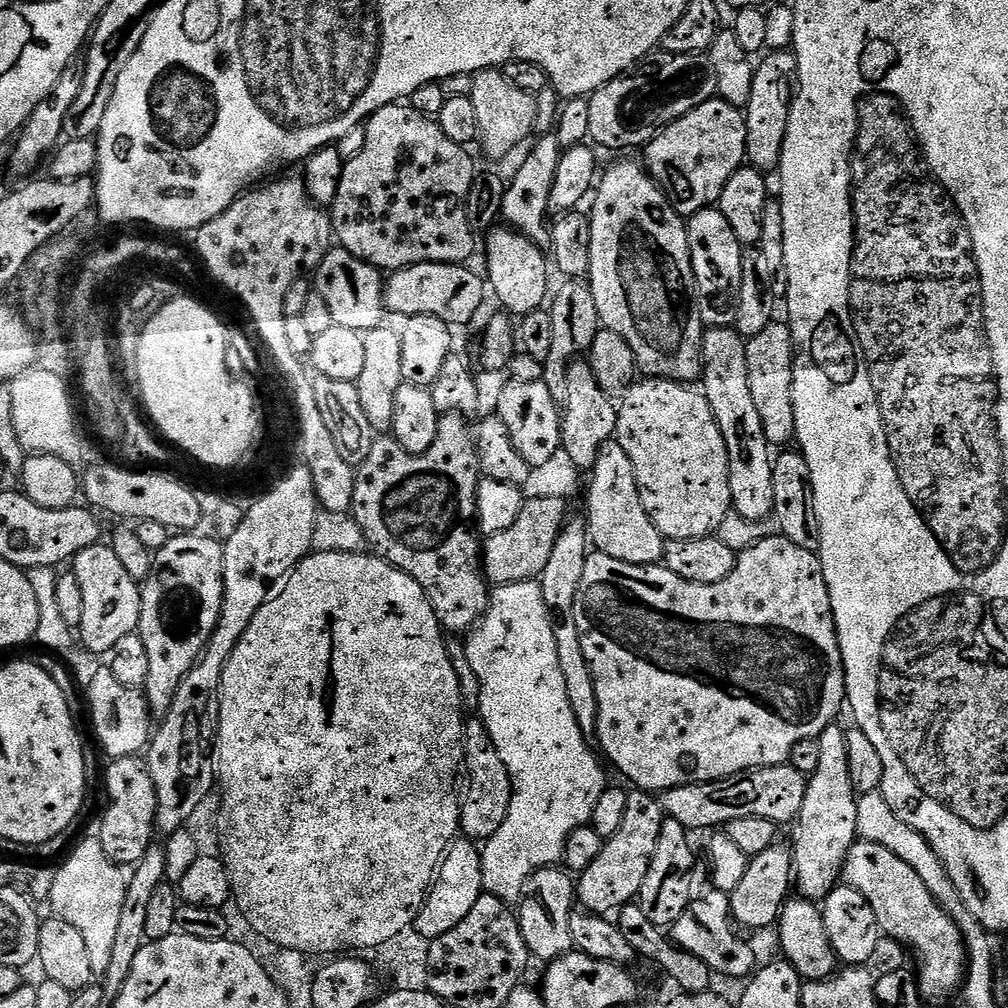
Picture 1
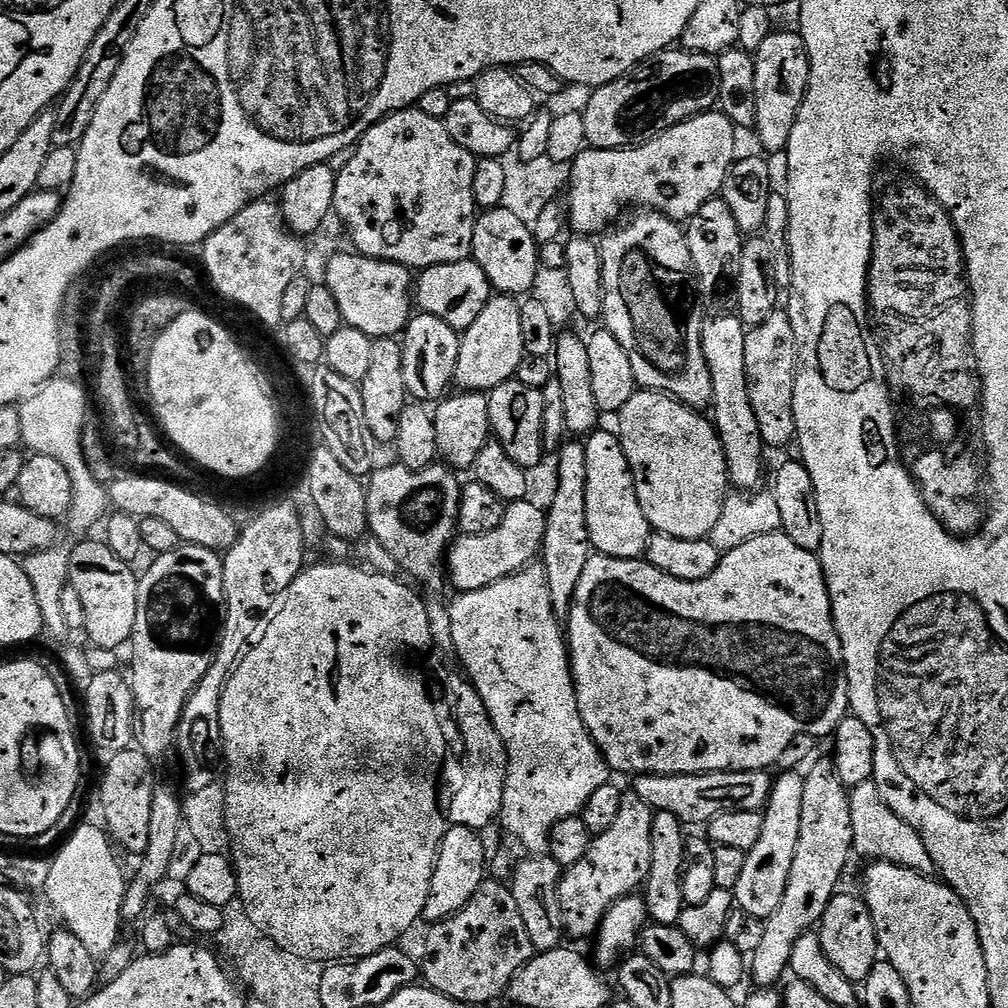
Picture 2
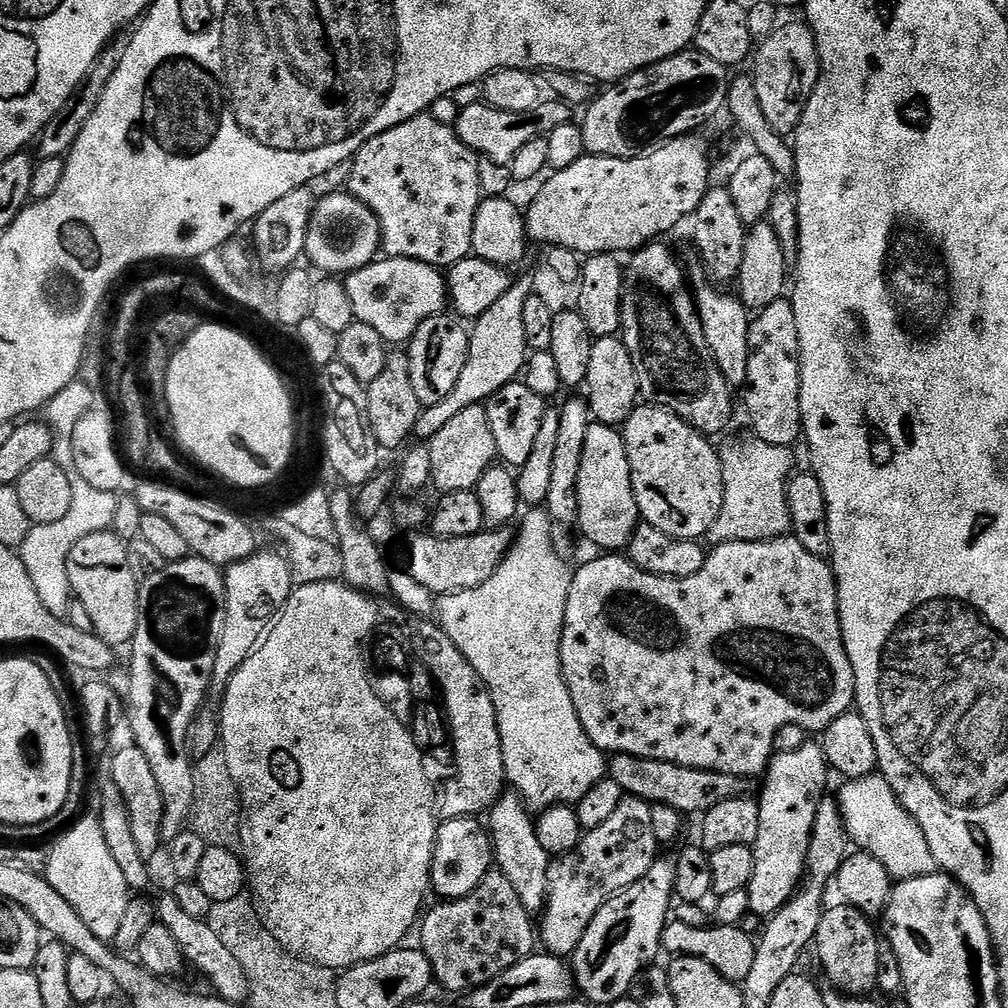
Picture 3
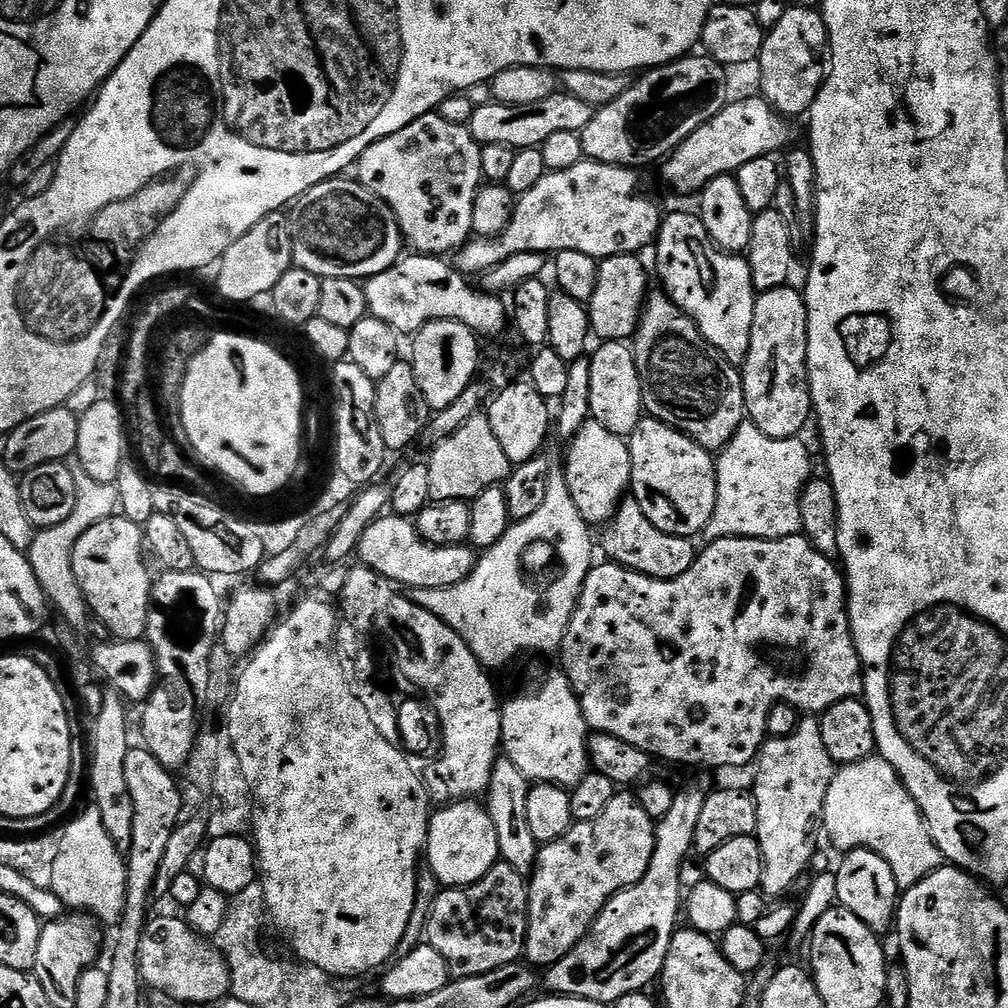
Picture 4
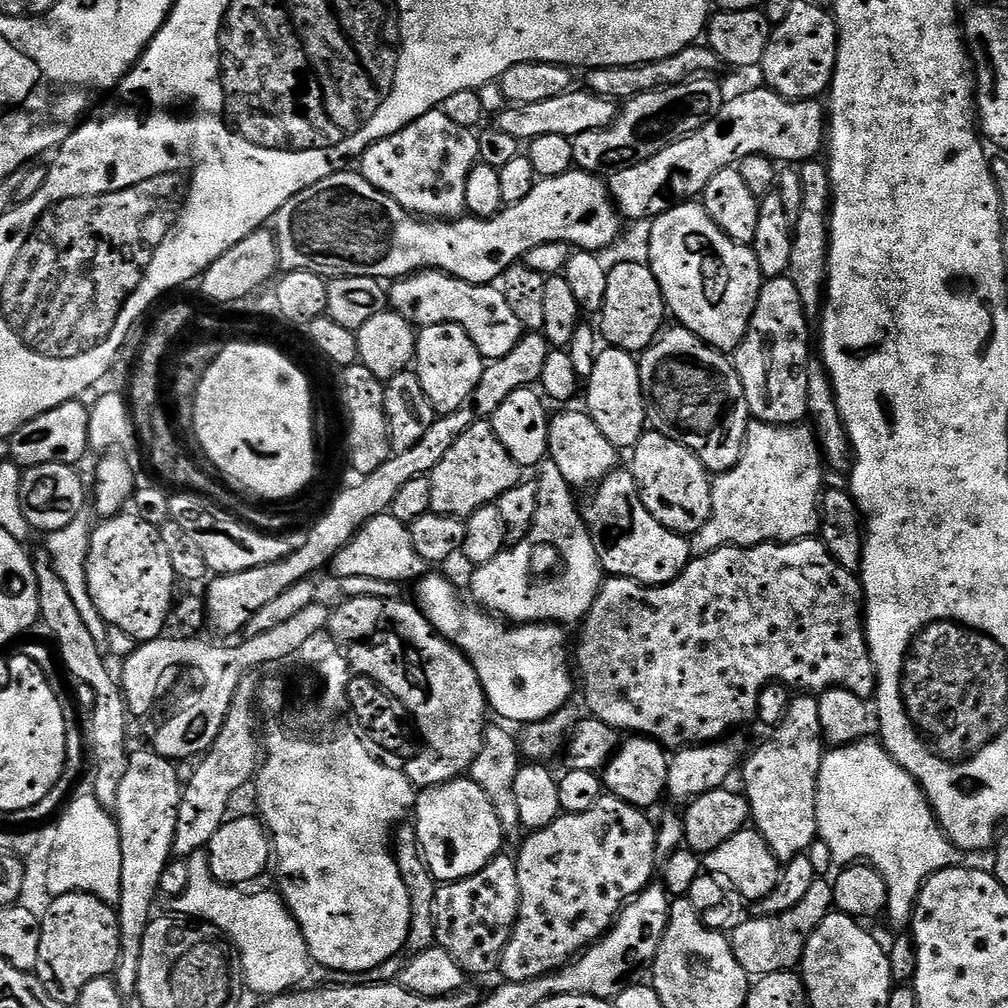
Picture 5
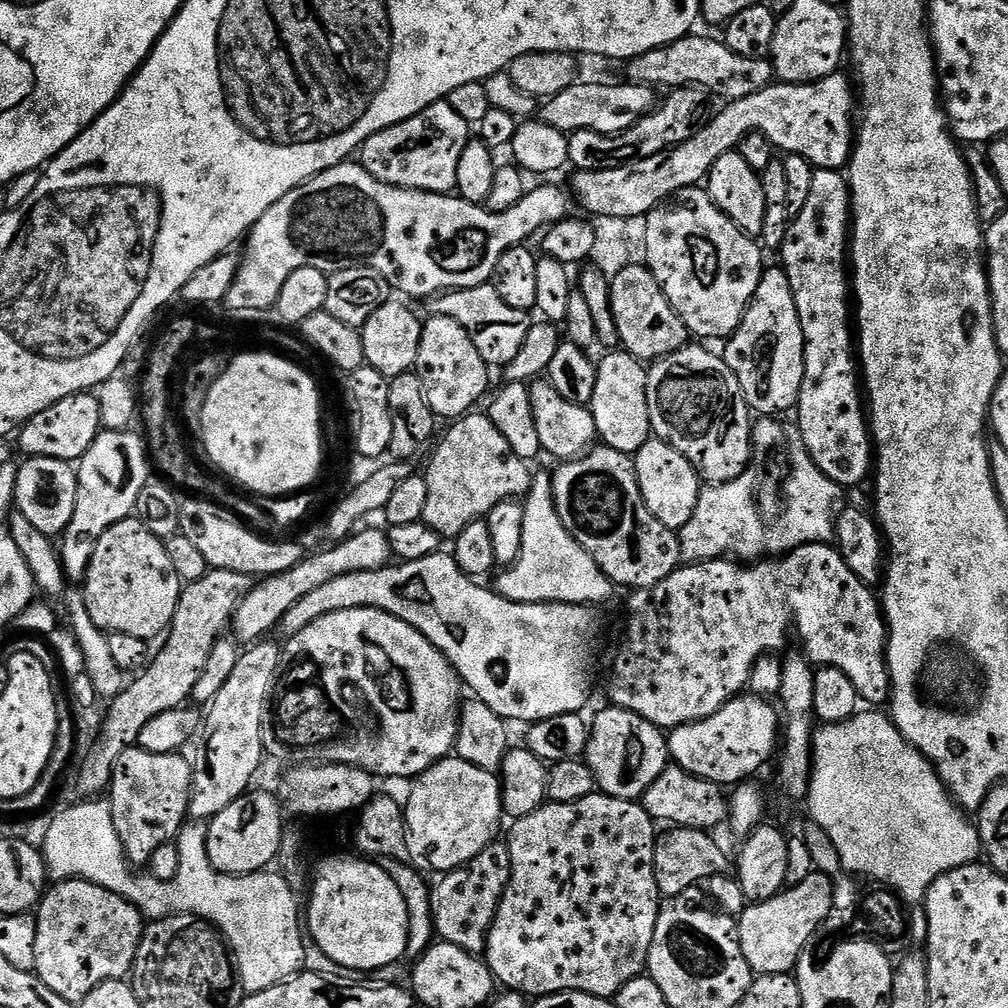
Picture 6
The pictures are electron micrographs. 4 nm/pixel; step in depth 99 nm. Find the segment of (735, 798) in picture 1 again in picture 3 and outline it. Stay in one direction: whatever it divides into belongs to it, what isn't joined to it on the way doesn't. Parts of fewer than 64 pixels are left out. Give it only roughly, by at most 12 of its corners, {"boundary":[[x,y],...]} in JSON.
{"boundary":[[615,754],[625,794],[687,814],[749,795],[749,781]]}

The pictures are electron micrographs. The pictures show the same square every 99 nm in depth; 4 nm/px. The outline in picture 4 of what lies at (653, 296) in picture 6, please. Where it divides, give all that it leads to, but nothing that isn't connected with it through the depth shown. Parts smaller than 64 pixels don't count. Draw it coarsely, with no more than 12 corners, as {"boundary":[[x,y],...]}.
{"boundary":[[635,256],[599,261],[586,303],[601,341],[635,337],[650,274]]}

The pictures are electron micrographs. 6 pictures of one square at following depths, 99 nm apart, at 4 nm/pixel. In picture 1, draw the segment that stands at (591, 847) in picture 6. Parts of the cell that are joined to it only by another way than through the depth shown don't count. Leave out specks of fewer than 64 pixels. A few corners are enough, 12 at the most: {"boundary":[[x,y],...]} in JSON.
{"boundary":[[628,792],[626,818],[579,873],[595,916],[639,897],[665,819],[653,793]]}

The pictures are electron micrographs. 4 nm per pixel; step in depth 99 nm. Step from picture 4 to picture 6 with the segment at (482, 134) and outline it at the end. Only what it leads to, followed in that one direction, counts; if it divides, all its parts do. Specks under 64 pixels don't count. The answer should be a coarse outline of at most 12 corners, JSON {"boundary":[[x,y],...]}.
{"boundary":[[572,84],[538,119],[614,135],[658,104],[647,84]]}

